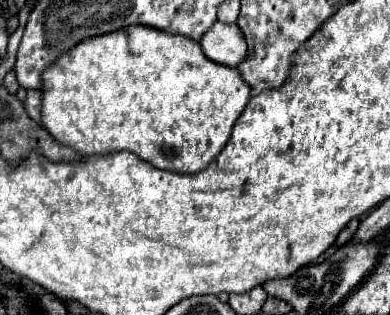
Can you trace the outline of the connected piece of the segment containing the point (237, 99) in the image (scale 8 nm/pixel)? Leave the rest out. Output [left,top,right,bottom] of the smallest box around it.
[41,25,251,175]

